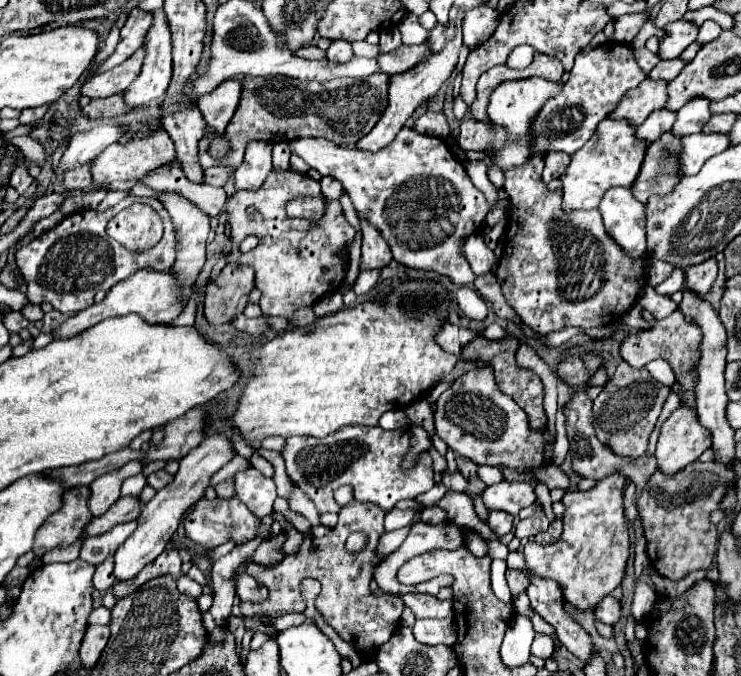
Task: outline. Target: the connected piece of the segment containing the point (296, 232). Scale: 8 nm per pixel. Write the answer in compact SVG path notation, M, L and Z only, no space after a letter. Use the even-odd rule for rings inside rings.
M272 170L266 178L266 182L258 190L242 190L236 192L224 206L224 212L228 212L228 220L232 224L232 240L242 242L248 234L256 234L262 238L260 246L254 248L248 254L240 256L240 264L248 264L256 270L256 288L262 292L260 308L268 316L280 316L286 320L292 320L296 310L312 306L320 296L336 290L340 282L346 276L348 270L348 248L354 238L354 228L348 224L348 220L342 214L340 202L326 202L326 214L318 224L306 222L306 220L294 220L286 216L284 206L298 196L320 196L320 184L312 180L310 176L304 176L296 170L286 170L284 174L278 174Z

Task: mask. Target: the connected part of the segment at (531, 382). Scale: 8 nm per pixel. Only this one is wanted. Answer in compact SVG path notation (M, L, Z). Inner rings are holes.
M478 334L470 344L464 346L462 350L462 356L464 360L484 360L488 364L492 364L494 368L494 374L496 374L496 384L500 386L500 390L504 394L508 394L512 400L516 400L518 406L522 406L526 412L528 412L528 418L530 418L530 426L532 428L544 428L546 426L546 412L544 412L544 406L542 406L542 400L544 400L544 386L542 386L542 380L536 372L532 370L524 370L516 364L516 350L518 350L518 344L520 344L520 338L512 338L512 336L506 336L506 338L500 338L500 340L490 340L490 338L484 338L482 334Z

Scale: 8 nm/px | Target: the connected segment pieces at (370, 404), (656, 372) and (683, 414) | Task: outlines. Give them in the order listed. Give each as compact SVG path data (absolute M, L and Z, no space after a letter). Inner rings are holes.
M422 280L406 282L396 288L386 304L358 304L350 310L340 310L334 316L324 316L312 324L296 330L286 330L266 344L250 350L254 364L252 376L248 378L236 410L228 422L238 428L246 442L258 442L266 436L326 436L344 426L376 426L380 416L388 410L402 410L408 404L422 400L432 380L444 378L456 364L456 356L436 346L432 334L436 326L446 322L450 296L442 284L428 284Z
M653 360L646 365L646 368L657 382L669 387L675 383L675 374L665 360Z
M680 406L662 424L662 432L656 444L658 470L664 474L676 474L710 448L708 432L700 426L698 416Z

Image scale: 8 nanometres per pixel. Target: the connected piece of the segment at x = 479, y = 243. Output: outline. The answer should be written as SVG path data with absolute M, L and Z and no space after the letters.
M481 231L474 232L462 240L460 254L468 260L476 277L492 272L496 267L496 260L498 264L498 258L485 245Z

